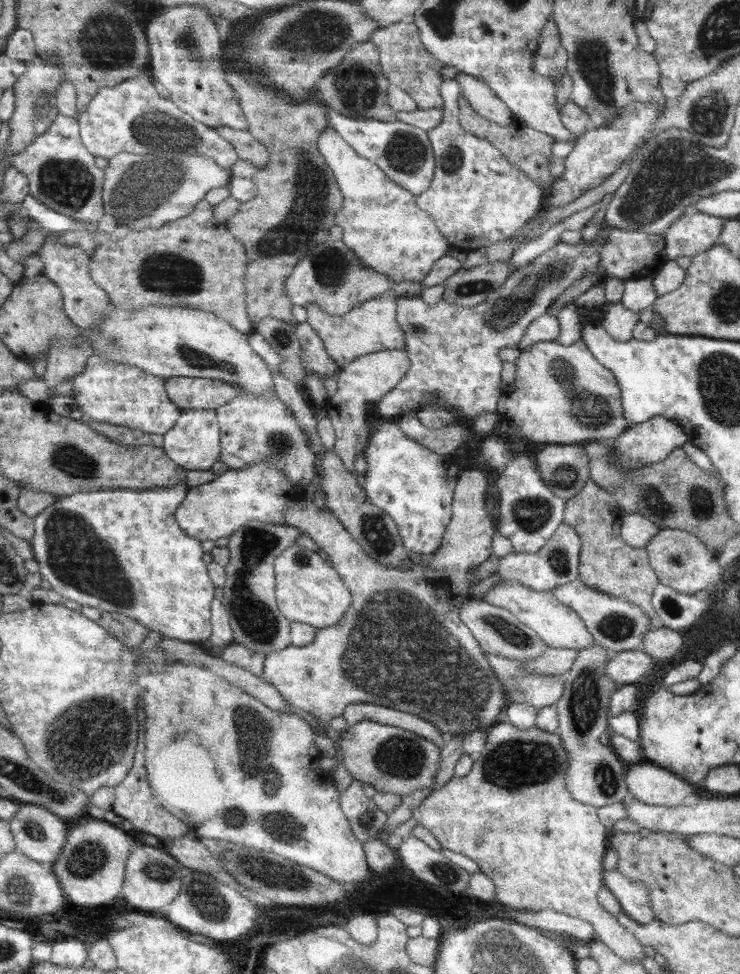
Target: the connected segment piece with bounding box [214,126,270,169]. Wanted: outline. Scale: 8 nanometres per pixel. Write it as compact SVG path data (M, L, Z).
M218 126L214 129L232 144L238 153L239 160L248 160L257 169L266 166L266 162L270 160L270 153L266 146L256 140L249 130L234 130L228 126Z

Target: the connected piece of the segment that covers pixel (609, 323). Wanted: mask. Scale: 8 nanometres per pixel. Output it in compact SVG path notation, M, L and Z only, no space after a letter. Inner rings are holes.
M610 302L599 309L599 320L611 338L626 342L633 338L632 331L639 323L639 313L626 308L621 302Z

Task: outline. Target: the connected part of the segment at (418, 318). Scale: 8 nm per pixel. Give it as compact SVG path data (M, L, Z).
M598 233L597 240L591 241L588 246L581 244L566 244L559 242L544 254L540 254L533 262L518 267L516 271L508 274L504 286L492 291L476 306L465 307L456 305L442 298L436 304L429 306L421 296L412 298L399 298L397 300L396 320L404 334L404 350L410 358L410 368L406 375L392 390L376 402L380 416L392 418L396 414L416 413L424 402L442 402L444 406L452 408L454 412L467 418L476 418L480 414L494 414L497 411L498 398L502 396L500 374L502 372L502 359L499 351L508 347L516 347L523 334L538 316L546 313L548 307L558 296L564 297L566 289L574 285L574 281L588 275L599 267L600 245L607 239L605 233Z

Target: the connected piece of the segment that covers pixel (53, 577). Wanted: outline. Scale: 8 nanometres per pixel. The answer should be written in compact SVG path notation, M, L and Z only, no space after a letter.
M186 485L166 486L154 488L154 490L134 491L130 489L114 490L96 490L90 492L76 492L76 494L62 495L54 504L50 504L33 517L34 537L32 537L32 550L34 560L40 566L41 578L50 583L50 589L55 590L67 601L73 600L82 607L94 607L110 613L120 613L128 618L138 620L142 626L146 626L149 631L160 632L163 637L172 638L180 642L189 642L195 644L207 645L208 638L212 634L211 627L211 602L214 598L214 583L210 579L207 571L207 565L202 556L202 546L197 538L187 535L178 525L175 512L180 503L187 495L188 487Z

